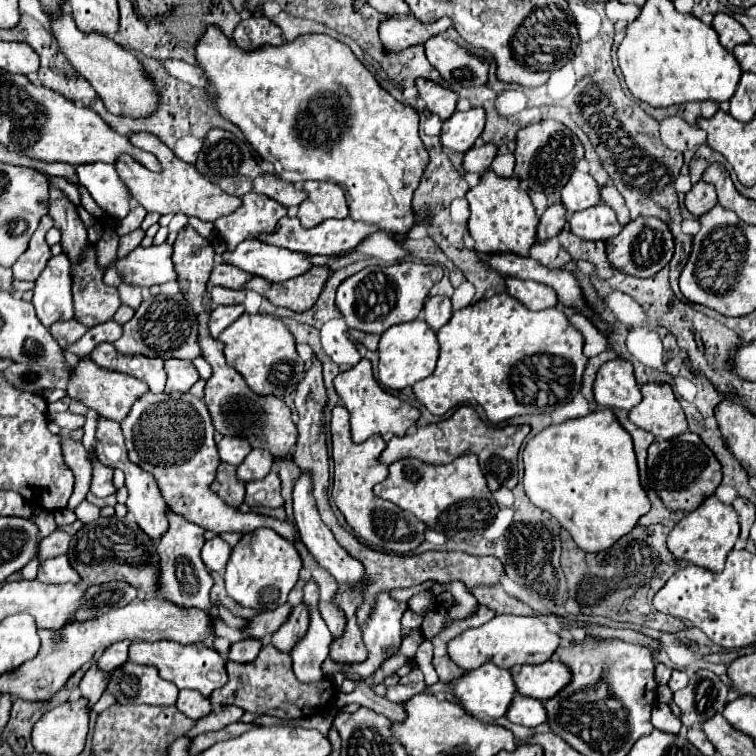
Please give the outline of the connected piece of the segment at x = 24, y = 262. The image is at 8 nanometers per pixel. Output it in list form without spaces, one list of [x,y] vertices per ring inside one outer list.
[[[44,215],[42,223],[38,225],[38,229],[34,231],[34,235],[30,239],[26,253],[20,255],[20,259],[12,265],[14,279],[34,281],[40,275],[40,271],[46,267],[46,263],[50,259],[50,249],[44,241],[44,235],[48,233],[48,229],[52,229],[52,225],[54,225],[54,221],[48,215]]]

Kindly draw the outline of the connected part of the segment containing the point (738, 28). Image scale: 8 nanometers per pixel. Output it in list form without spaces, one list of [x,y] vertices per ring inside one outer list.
[[[716,13],[712,27],[714,27],[716,33],[720,35],[720,43],[722,43],[728,51],[732,51],[732,49],[736,47],[734,41],[738,41],[738,43],[744,43],[744,41],[748,43],[748,41],[750,41],[748,31],[746,31],[734,17],[730,17],[730,15],[726,15],[726,13]]]

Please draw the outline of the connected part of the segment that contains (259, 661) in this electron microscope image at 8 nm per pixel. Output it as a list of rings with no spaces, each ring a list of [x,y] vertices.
[[[272,645],[262,647],[260,655],[252,663],[226,663],[228,671],[228,683],[220,689],[214,689],[210,695],[212,709],[218,709],[222,705],[236,705],[250,713],[264,713],[264,715],[276,715],[276,717],[310,717],[324,709],[336,689],[332,679],[324,679],[322,683],[298,683],[292,667],[290,667],[290,655],[278,653]]]

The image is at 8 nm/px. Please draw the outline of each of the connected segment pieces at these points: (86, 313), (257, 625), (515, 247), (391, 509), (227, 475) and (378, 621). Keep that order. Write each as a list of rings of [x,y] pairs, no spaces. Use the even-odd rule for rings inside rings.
[[[94,245],[86,251],[82,263],[72,267],[72,293],[76,321],[82,321],[86,327],[94,327],[96,321],[110,321],[116,309],[120,307],[116,287],[108,287],[102,281],[104,271],[96,265]]]
[[[284,603],[282,607],[276,607],[274,611],[262,611],[260,615],[256,615],[246,633],[248,637],[256,637],[256,639],[268,639],[274,631],[278,631],[278,627],[282,627],[282,623],[286,623],[286,619],[290,617],[292,605]]]
[[[492,169],[480,175],[476,187],[466,193],[470,203],[470,221],[468,231],[474,239],[474,249],[478,253],[504,253],[512,251],[526,257],[536,235],[538,215],[526,191],[520,189],[516,177],[498,177]]]
[[[338,405],[332,409],[330,419],[330,435],[332,435],[332,459],[334,459],[334,489],[332,499],[336,507],[346,517],[348,525],[354,533],[376,547],[396,551],[396,553],[410,553],[422,543],[422,535],[426,525],[420,523],[414,515],[398,509],[394,503],[380,499],[374,495],[374,485],[380,483],[388,475],[388,467],[378,467],[378,455],[386,447],[382,437],[370,437],[364,443],[356,445],[350,439],[350,423],[346,407]]]
[[[220,463],[216,469],[216,477],[214,483],[210,485],[210,489],[222,497],[222,501],[226,501],[232,507],[240,507],[244,503],[244,483],[236,479],[236,467],[228,465],[228,463]]]
[[[388,593],[378,595],[376,607],[362,629],[366,649],[370,651],[366,663],[340,665],[328,657],[324,661],[324,675],[334,675],[334,673],[354,673],[360,677],[372,675],[386,661],[386,651],[390,651],[390,647],[400,647],[402,643],[400,619],[406,609],[408,609],[406,603],[394,601]]]

